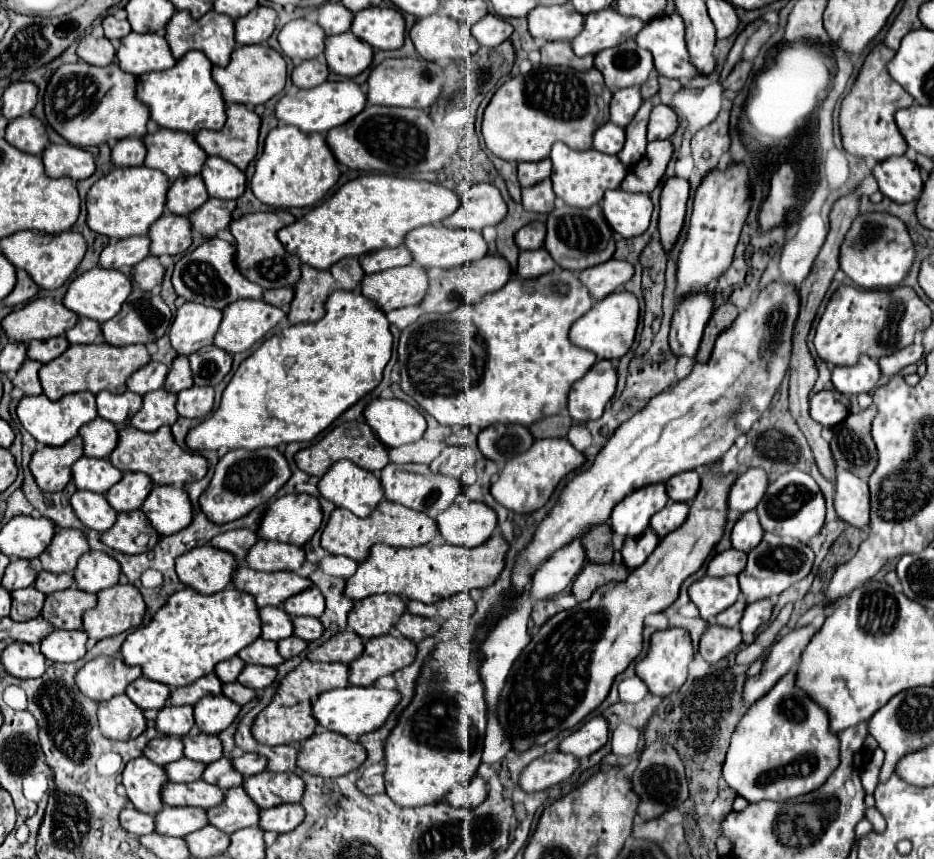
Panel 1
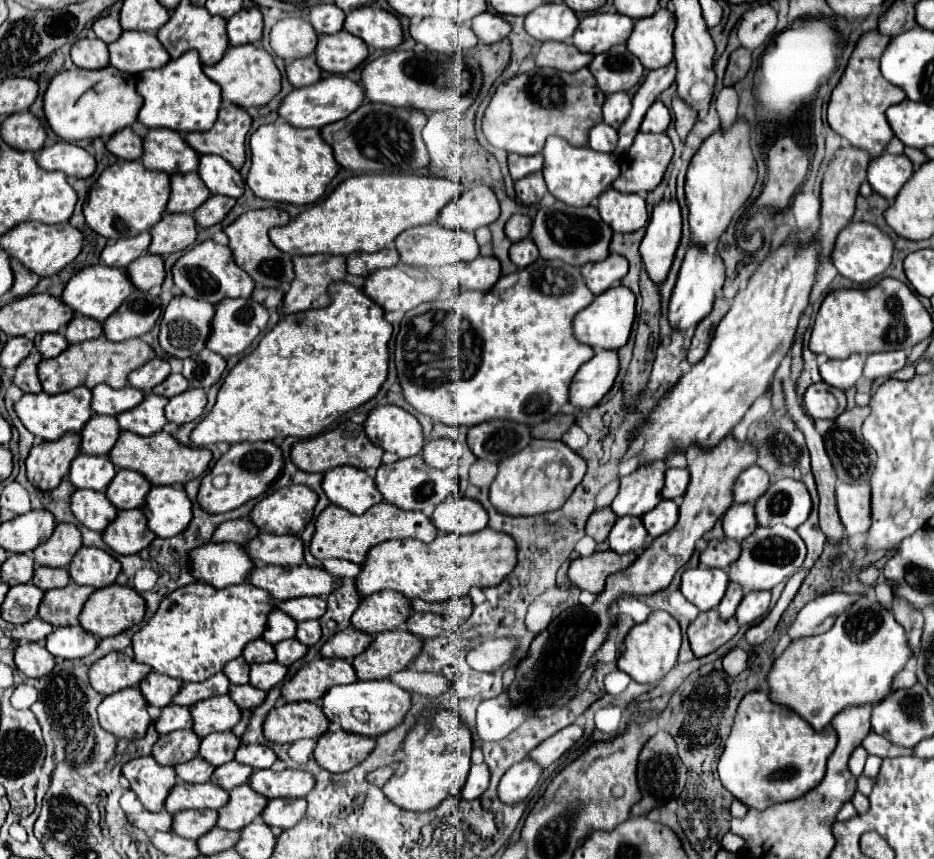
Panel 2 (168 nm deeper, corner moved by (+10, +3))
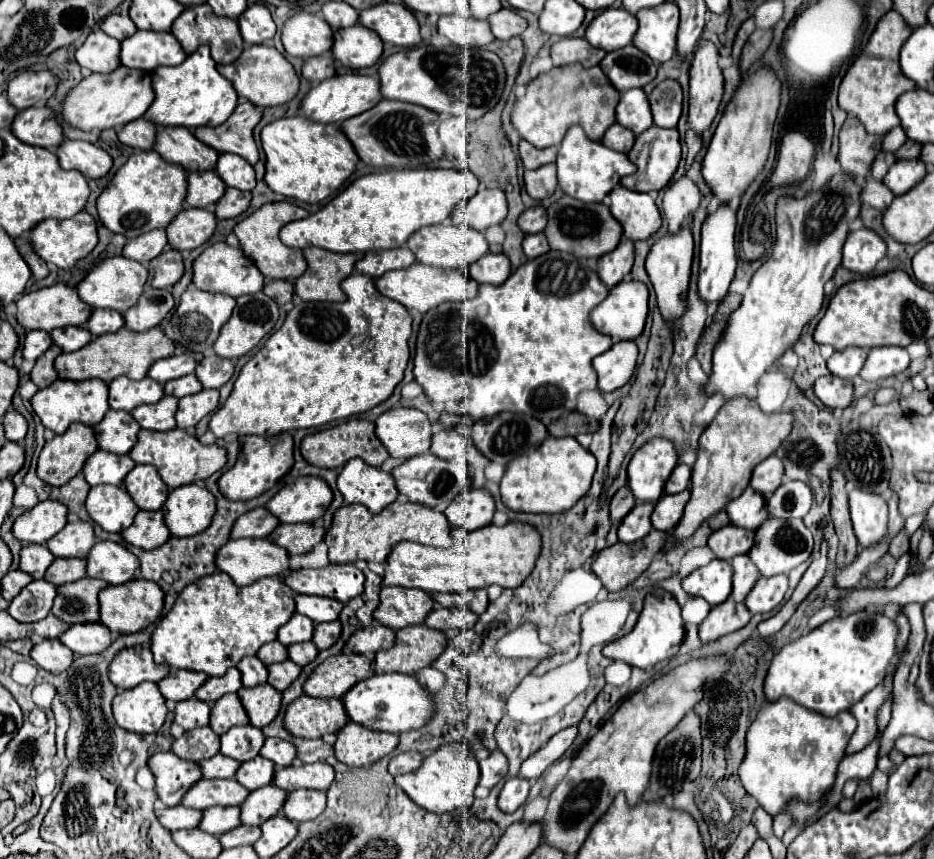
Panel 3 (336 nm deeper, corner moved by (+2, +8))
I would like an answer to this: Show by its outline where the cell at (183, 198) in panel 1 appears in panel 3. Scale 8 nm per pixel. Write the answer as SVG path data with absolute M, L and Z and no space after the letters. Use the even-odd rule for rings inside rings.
M196 171L188 175L186 203L190 207L208 207L216 203L224 191L226 183L216 175L216 171Z

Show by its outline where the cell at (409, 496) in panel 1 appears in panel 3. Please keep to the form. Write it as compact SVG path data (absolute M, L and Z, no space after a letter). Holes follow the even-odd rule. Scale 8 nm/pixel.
M422 453L418 457L406 459L400 467L396 467L392 471L392 477L396 481L398 491L402 495L406 495L408 501L432 507L436 511L444 511L448 507L448 503L452 503L452 499L456 495L460 495L460 491L470 487L470 475L466 471L466 465L460 465L456 461L440 459L432 453Z

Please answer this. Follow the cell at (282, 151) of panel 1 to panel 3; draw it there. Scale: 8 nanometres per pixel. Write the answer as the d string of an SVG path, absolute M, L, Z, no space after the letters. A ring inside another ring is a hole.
M304 115L276 119L260 133L262 149L266 153L266 183L274 193L284 197L320 203L338 193L342 183L356 171L358 155L340 125L316 123Z

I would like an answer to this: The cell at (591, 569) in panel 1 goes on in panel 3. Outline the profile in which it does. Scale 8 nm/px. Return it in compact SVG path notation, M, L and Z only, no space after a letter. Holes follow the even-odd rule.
M652 529L650 535L634 543L634 555L626 543L616 543L596 553L592 569L608 591L622 591L648 569L654 555L664 549L668 539L670 533Z

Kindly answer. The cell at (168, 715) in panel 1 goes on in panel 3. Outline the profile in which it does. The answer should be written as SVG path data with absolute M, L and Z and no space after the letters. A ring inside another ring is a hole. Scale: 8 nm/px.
M188 699L188 701L180 701L176 705L176 723L180 727L184 727L186 731L196 729L196 727L206 727L210 723L210 705L208 703L200 703L198 699Z

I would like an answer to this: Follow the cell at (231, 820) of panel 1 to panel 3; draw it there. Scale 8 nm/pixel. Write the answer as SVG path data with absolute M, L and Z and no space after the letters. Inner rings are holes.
M272 783L252 791L248 795L246 803L240 805L242 823L244 825L262 825L266 819L274 817L284 807L286 797L288 797L288 793Z

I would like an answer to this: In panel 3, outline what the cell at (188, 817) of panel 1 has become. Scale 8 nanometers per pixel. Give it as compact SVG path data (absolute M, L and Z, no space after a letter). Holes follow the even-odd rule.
M210 807L204 811L200 829L212 835L222 835L240 825L240 807Z

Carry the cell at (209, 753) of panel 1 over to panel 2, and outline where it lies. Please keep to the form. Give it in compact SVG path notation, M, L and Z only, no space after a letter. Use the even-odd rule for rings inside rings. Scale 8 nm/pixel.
M212 732L200 738L198 756L210 762L212 766L220 766L234 758L238 746L240 746L240 738L236 738L232 732Z

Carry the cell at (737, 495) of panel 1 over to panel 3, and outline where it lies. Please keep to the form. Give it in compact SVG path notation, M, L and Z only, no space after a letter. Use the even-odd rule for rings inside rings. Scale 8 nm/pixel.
M770 455L768 459L756 465L750 479L750 487L768 497L772 495L772 491L776 491L776 487L780 487L782 477L784 477L784 465L776 455Z

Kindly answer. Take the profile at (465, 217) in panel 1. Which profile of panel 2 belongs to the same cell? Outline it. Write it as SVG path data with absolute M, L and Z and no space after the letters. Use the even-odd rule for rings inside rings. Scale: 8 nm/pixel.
M474 186L454 198L438 216L438 224L444 228L460 228L474 232L480 226L492 224L500 214L496 194L488 186Z

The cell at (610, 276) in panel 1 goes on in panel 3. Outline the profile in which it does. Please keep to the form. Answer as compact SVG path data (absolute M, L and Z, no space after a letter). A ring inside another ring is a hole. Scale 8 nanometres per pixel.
M622 239L620 245L610 251L608 255L602 255L598 259L598 277L602 279L602 283L612 289L614 285L618 285L624 275L630 273L634 265L634 243L628 239Z

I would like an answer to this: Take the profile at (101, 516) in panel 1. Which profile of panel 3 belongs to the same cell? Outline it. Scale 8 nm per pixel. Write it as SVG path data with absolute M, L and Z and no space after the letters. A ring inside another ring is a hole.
M98 485L92 487L86 499L90 517L108 533L122 533L128 529L140 511L124 487Z

